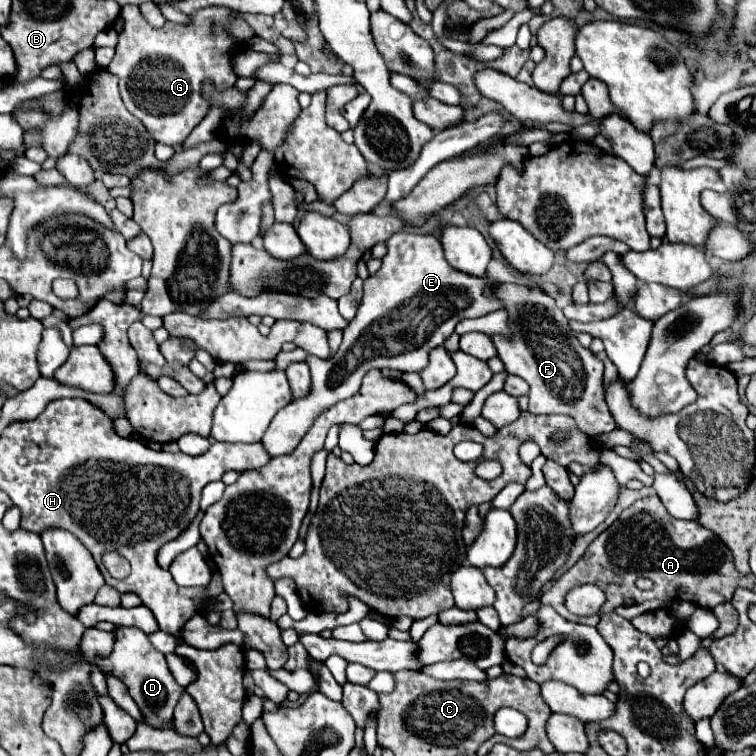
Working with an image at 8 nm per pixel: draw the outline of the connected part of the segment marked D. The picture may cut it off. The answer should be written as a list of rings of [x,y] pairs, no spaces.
[[[131,626],[119,628],[113,652],[107,658],[103,658],[99,666],[103,666],[103,670],[113,672],[115,676],[119,676],[125,682],[131,698],[139,706],[143,720],[149,726],[163,728],[165,724],[169,724],[173,720],[173,710],[183,694],[183,688],[175,682],[175,678],[171,676],[171,672],[167,668],[165,656],[151,646],[145,632],[141,632],[139,628],[131,628]]]

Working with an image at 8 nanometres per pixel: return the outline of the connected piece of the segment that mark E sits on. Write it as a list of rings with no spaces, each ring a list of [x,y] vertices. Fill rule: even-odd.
[[[393,234],[387,240],[383,266],[365,280],[363,302],[357,316],[345,328],[337,354],[327,360],[307,356],[305,362],[311,368],[311,390],[307,396],[291,400],[275,414],[263,436],[267,452],[271,456],[293,452],[319,414],[359,392],[361,380],[371,368],[421,372],[427,366],[429,352],[435,346],[445,344],[461,318],[477,318],[501,308],[497,300],[483,296],[483,288],[489,284],[489,278],[467,276],[465,272],[455,270],[443,258],[441,242],[435,236]]]

